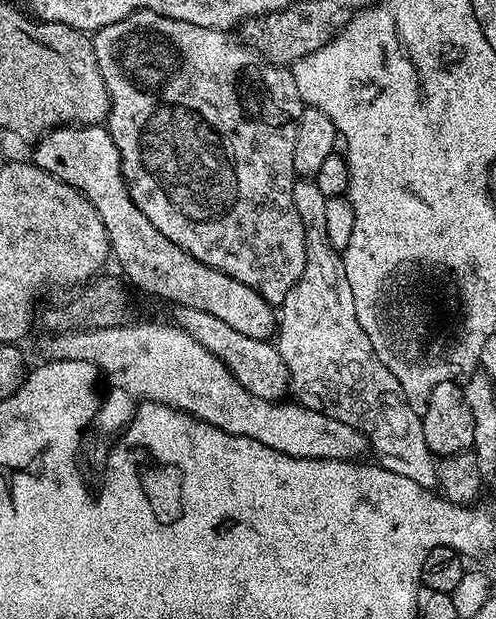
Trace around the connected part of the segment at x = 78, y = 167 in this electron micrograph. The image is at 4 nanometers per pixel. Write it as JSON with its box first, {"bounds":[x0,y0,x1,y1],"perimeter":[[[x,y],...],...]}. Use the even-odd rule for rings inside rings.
{"bounds":[32,125,276,340],"perimeter":[[[105,125],[58,126],[48,130],[37,139],[32,161],[44,172],[56,176],[64,184],[80,191],[96,208],[104,228],[108,232],[110,253],[113,261],[118,261],[127,283],[139,286],[146,294],[155,294],[166,302],[174,302],[175,307],[187,306],[200,312],[212,312],[212,316],[224,320],[236,332],[252,336],[252,340],[270,340],[276,334],[276,310],[260,292],[232,280],[219,270],[196,260],[184,252],[164,232],[160,232],[136,208],[130,190],[122,178],[120,152]]]}

